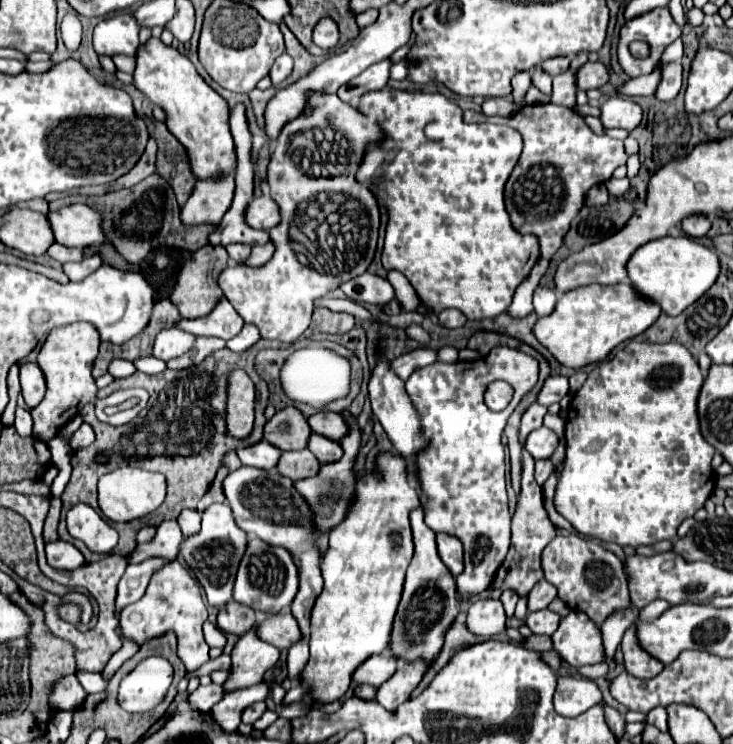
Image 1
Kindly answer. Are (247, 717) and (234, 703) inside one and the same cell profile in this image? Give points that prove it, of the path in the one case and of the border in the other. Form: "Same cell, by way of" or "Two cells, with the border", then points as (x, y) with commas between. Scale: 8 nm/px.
Two cells, with the border (241, 722), (242, 713), (248, 707), (251, 707), (254, 703), (265, 701)

